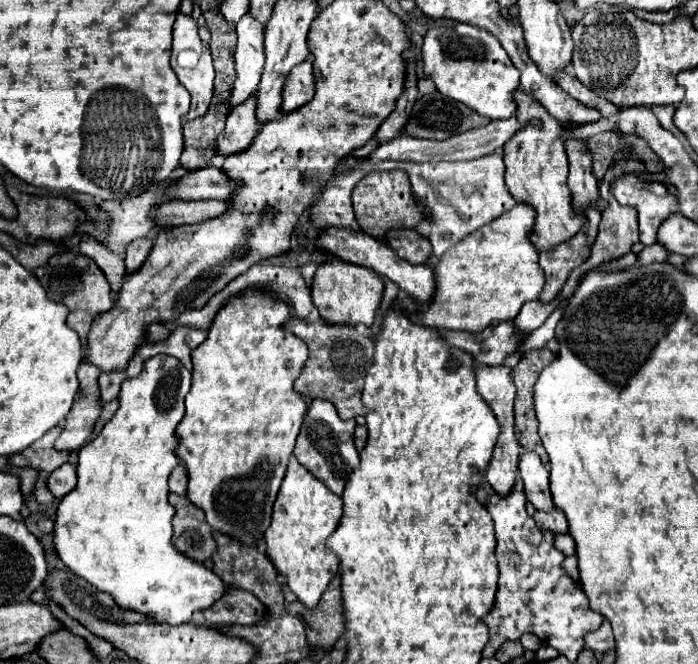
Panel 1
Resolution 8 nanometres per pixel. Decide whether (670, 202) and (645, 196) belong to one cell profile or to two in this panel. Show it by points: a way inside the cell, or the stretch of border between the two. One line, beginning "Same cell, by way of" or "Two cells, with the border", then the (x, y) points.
Same cell, by way of (658, 202)

